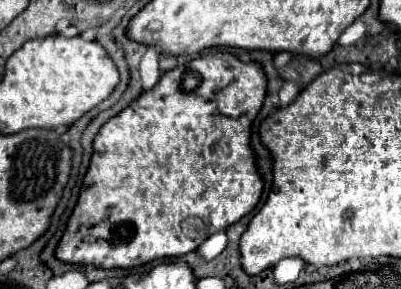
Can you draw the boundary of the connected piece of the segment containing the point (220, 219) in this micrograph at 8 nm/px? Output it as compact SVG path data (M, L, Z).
M230 53L204 55L200 59L194 59L190 63L184 63L180 67L164 73L160 77L160 81L150 91L140 93L138 99L134 99L122 113L112 117L98 131L98 135L94 139L94 153L90 157L90 167L86 171L84 183L80 187L78 203L72 211L72 217L68 219L66 231L62 233L62 237L60 237L60 241L54 249L54 257L58 261L72 263L72 265L94 265L94 267L102 267L102 269L132 269L132 267L138 267L138 265L146 265L154 259L180 257L180 255L186 255L186 253L194 251L200 241L188 239L180 229L182 219L186 219L190 215L202 217L206 221L206 225L208 225L206 235L212 235L216 231L224 231L232 223L240 221L246 213L250 213L256 207L256 203L260 201L260 195L262 195L262 177L256 169L254 153L250 149L250 125L252 125L254 117L258 115L258 111L264 103L264 97L266 97L266 75L264 75L262 67L258 63L252 63L252 61L242 63L240 59L236 59Z

